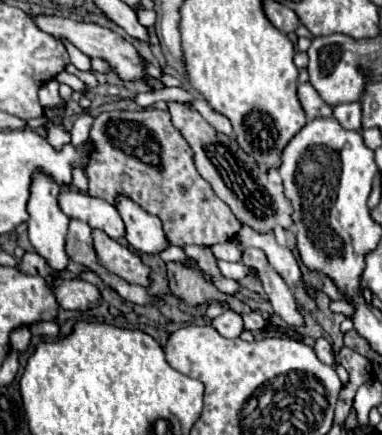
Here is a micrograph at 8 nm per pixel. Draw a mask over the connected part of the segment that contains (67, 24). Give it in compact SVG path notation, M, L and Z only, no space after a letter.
M32 16L32 20L36 22L36 26L48 34L52 34L54 38L64 38L70 44L74 44L78 50L82 50L86 56L90 58L104 58L110 62L110 66L114 68L114 72L122 78L122 80L142 80L144 76L144 68L142 68L142 58L136 52L136 48L122 38L120 34L112 32L110 28L98 26L98 24L88 24L88 22L76 22L70 18L60 18L60 16Z

